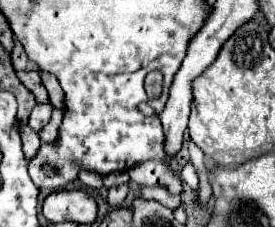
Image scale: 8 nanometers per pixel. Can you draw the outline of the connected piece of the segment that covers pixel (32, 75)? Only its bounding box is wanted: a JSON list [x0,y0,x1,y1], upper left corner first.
[17,71,49,103]

